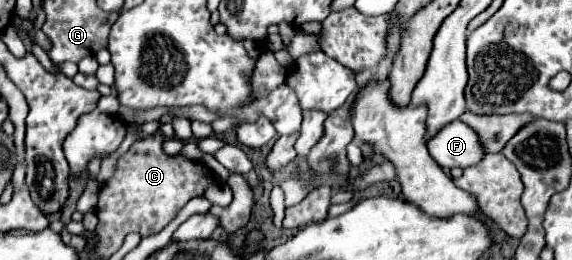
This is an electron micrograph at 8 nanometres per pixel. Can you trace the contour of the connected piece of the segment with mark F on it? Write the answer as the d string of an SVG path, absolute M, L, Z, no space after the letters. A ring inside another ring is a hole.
M462 120L450 122L434 138L430 138L428 152L446 170L474 166L486 154L478 134Z

